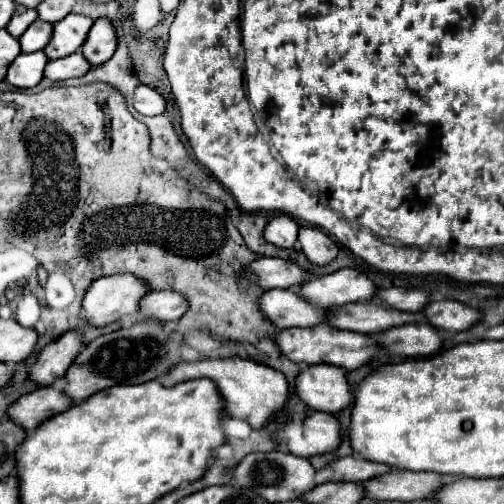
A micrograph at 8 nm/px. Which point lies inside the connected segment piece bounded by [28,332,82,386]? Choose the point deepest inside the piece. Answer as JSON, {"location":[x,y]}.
{"location":[53,360]}

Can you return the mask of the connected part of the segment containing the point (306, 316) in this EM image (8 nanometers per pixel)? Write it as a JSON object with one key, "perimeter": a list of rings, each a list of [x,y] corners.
{"perimeter":[[[292,288],[286,290],[266,290],[260,296],[260,312],[276,326],[276,328],[292,328],[292,326],[316,326],[326,322],[326,310],[316,308],[302,300]]]}

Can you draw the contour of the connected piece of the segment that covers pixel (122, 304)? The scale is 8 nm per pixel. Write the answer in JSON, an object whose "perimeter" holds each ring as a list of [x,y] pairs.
{"perimeter":[[[132,274],[98,278],[84,294],[84,318],[98,328],[112,324],[126,314],[136,314],[138,302],[144,294],[148,294],[148,288]]]}

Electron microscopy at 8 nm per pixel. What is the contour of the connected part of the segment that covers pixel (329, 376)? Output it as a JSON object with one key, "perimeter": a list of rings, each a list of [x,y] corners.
{"perimeter":[[[328,364],[302,368],[296,376],[294,392],[308,408],[330,414],[346,408],[352,398],[344,368]]]}

